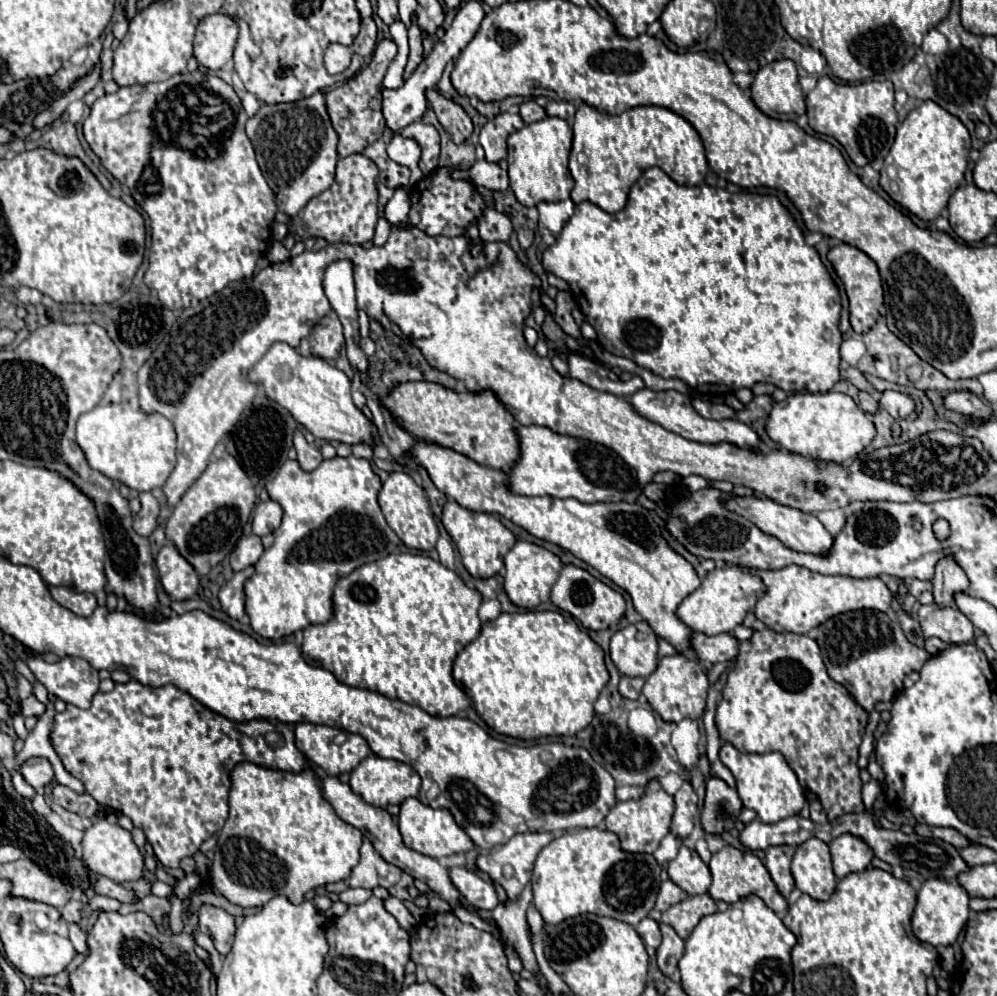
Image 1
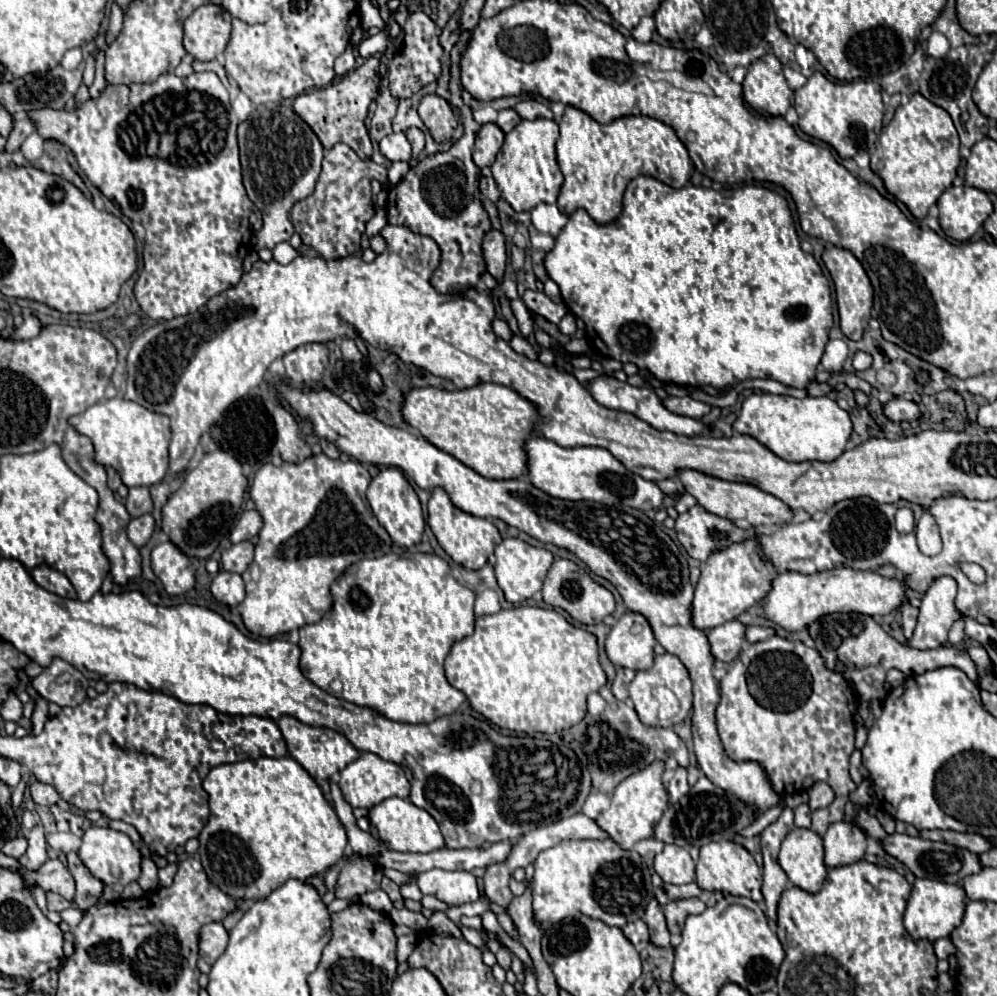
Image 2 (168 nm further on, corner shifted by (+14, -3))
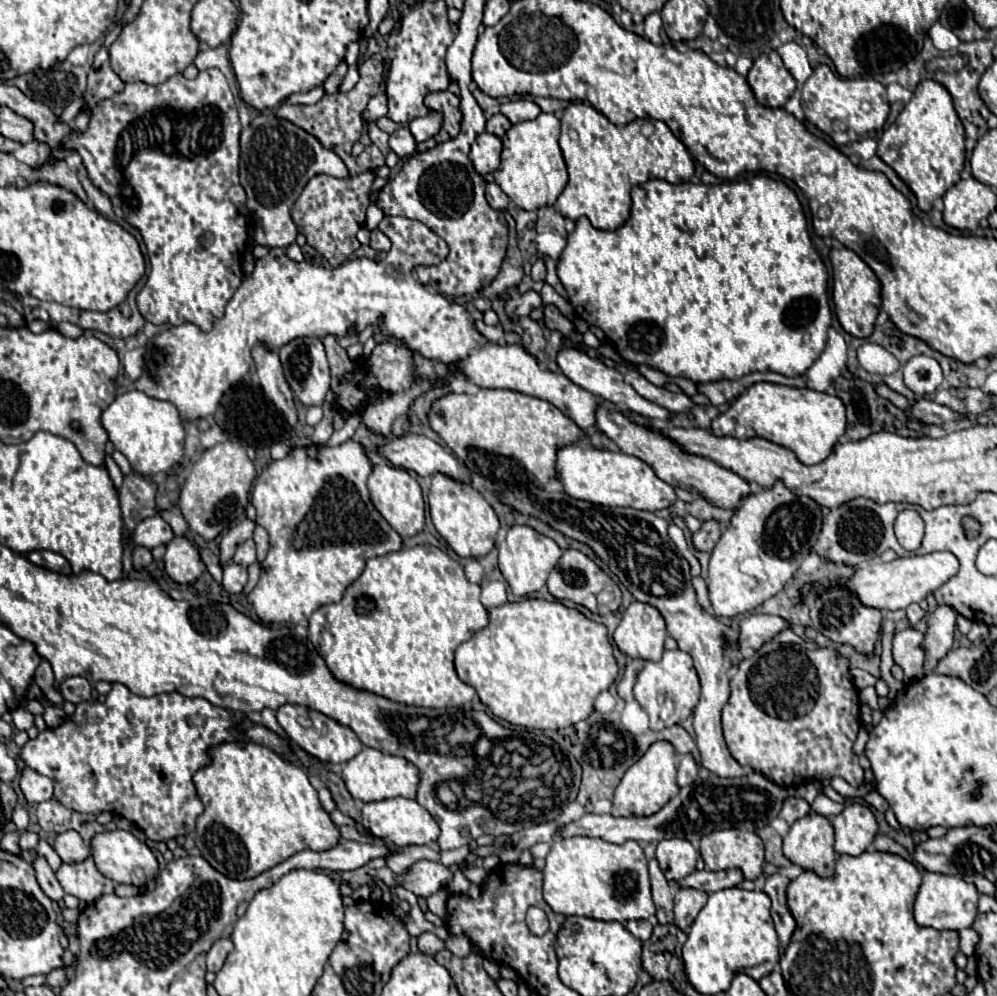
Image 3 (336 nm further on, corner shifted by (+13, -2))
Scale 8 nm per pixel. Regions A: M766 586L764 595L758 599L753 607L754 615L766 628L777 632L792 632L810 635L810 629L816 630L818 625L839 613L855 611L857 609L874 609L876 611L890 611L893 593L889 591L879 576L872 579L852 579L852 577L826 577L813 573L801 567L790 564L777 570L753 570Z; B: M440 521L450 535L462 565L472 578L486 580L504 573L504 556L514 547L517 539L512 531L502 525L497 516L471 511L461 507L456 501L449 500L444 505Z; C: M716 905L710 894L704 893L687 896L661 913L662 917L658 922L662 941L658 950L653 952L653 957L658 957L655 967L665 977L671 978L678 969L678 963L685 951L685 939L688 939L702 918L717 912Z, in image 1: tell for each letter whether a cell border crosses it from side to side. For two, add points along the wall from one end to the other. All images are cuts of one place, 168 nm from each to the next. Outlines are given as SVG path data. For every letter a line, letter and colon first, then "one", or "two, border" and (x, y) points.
A: one
B: one
C: two, border (659, 923), (664, 922), (667, 924), (684, 940)

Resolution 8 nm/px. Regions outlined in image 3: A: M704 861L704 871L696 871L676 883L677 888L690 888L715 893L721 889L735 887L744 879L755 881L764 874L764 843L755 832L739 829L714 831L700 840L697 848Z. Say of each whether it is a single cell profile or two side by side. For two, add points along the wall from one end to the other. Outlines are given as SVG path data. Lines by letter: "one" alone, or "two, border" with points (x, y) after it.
A: two, border (705, 870), (724, 871), (735, 868), (744, 878)

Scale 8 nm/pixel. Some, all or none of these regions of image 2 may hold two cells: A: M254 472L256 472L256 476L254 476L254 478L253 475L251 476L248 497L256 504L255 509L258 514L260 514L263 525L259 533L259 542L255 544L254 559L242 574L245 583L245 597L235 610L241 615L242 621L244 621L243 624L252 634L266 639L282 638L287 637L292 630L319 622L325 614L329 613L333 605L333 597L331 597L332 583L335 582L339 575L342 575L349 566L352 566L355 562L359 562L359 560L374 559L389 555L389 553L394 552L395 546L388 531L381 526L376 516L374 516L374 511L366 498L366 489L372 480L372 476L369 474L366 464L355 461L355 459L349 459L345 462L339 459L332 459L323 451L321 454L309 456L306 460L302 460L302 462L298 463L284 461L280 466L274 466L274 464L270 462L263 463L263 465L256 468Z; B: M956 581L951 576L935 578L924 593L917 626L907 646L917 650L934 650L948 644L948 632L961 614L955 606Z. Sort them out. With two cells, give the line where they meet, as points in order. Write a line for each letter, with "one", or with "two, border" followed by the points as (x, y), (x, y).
A: one
B: one

